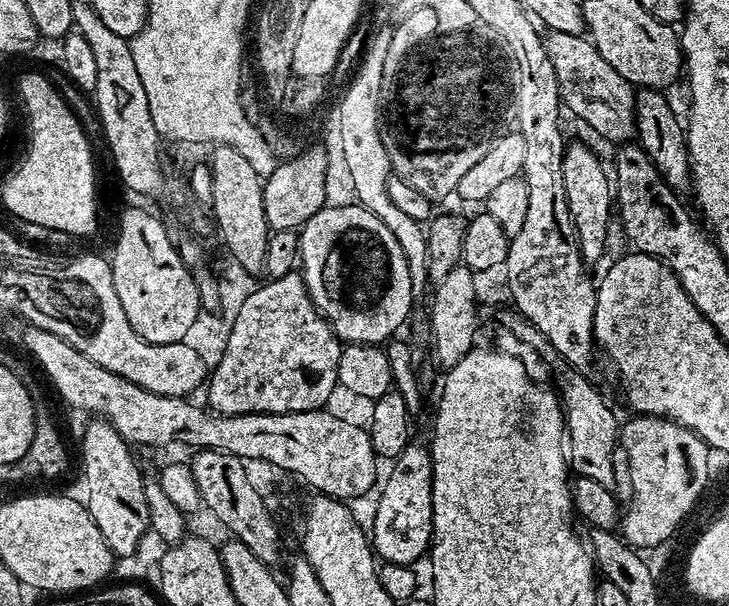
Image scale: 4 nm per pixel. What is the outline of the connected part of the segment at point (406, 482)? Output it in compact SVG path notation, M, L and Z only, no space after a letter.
M409 441L402 454L393 459L393 464L384 486L379 489L378 514L374 514L374 522L370 529L370 543L375 555L381 561L415 565L420 555L429 551L432 542L432 456L431 449L424 443Z

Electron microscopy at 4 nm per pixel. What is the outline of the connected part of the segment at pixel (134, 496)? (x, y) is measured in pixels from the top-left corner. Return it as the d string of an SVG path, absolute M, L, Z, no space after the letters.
M91 419L85 425L80 441L86 486L85 507L94 518L113 557L132 558L139 540L149 529L143 471L140 472L128 442L122 439L107 420Z

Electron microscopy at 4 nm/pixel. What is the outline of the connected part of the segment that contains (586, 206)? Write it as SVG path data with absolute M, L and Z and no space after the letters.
M571 141L564 150L562 162L562 180L565 183L567 206L570 207L572 221L575 224L577 244L585 265L592 264L605 257L606 240L611 227L610 212L614 208L614 190L606 180L603 163L586 145Z

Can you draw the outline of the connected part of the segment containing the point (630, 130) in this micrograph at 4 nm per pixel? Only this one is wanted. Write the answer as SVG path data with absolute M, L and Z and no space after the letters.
M549 31L544 46L554 64L554 78L558 78L560 102L573 117L588 122L599 134L615 142L628 142L636 135L636 92L602 54L587 35Z

